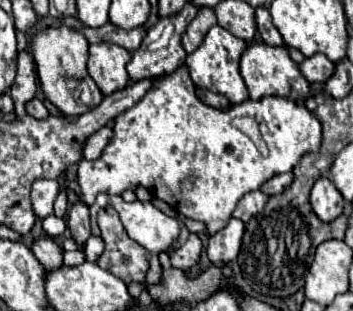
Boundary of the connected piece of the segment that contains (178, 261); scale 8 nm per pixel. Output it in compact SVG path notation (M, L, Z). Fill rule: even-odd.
M192 233L192 235L186 239L184 245L180 245L178 249L174 249L174 251L170 253L170 261L172 261L174 267L188 271L188 269L192 269L192 267L198 263L200 253L202 253L202 241L198 239L196 233Z

